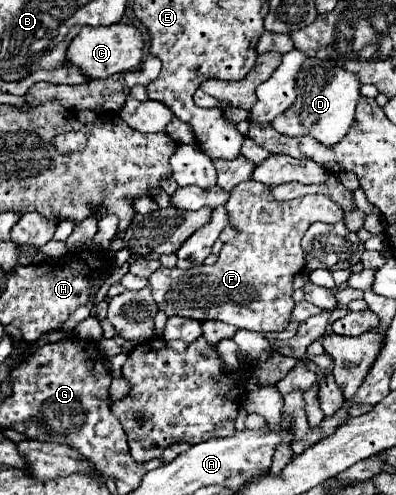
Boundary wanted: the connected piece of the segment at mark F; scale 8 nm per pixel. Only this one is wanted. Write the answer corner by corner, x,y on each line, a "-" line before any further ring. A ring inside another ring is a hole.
247,181
239,183
231,191
231,199
227,201
227,211
229,211
229,223
237,229
237,237
229,243
223,245
219,253
219,261
215,265
203,265
195,269
179,269
179,267
159,267
151,277
149,285
153,289
155,303
159,305
161,311
165,311
169,317
179,315
179,317
189,317
197,321
223,321
231,323
239,329
247,331
259,331
259,333
281,333
287,329
291,311
295,307
293,301
293,279
295,275
305,267
305,255
301,249
301,237
305,231
317,223
317,221
327,221
327,223
337,223
343,219
343,209
333,203
327,195
305,195
301,199
293,201
277,201
273,199
269,187
257,181

